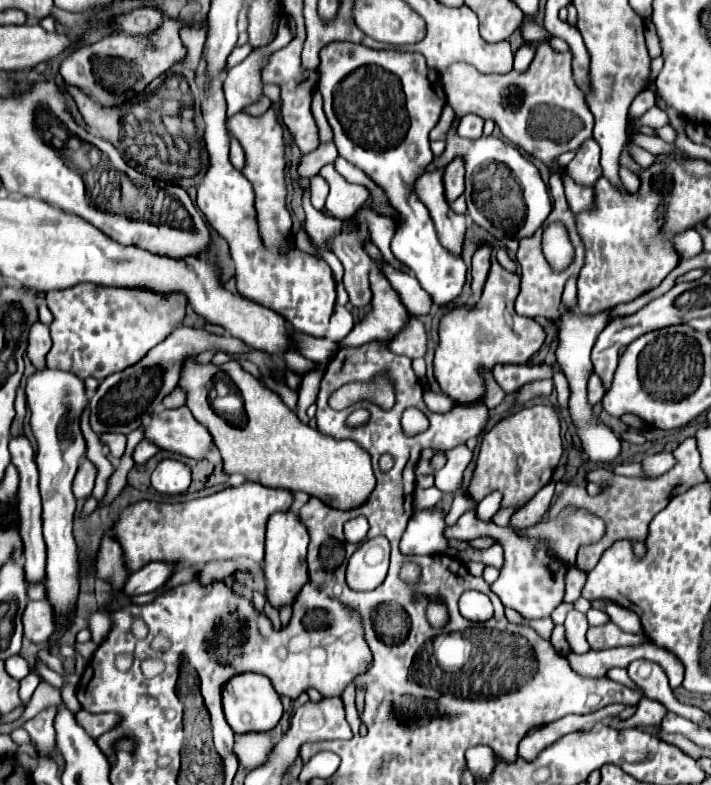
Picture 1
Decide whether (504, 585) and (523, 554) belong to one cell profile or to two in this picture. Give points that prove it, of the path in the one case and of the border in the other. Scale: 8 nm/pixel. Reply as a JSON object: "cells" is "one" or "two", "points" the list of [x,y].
{"cells":"one","points":[[521,573]]}

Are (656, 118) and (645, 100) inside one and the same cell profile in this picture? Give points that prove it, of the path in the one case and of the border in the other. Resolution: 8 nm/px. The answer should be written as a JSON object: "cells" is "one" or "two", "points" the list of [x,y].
{"cells":"two","points":[[639,122],[641,118],[652,107],[655,107],[658,104]]}

